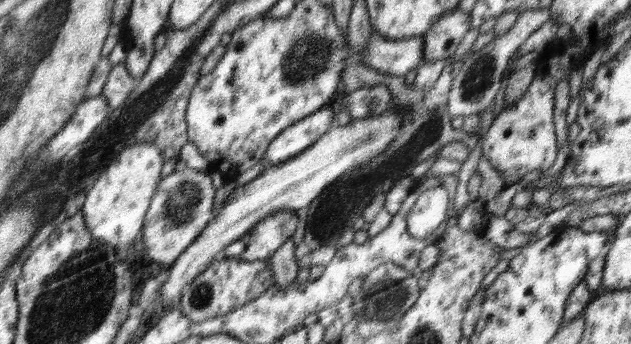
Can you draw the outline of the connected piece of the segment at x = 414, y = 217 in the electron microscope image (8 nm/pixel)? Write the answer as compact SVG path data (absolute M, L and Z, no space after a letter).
M447 186L432 187L421 193L405 217L407 233L417 240L429 237L448 216L449 203Z

